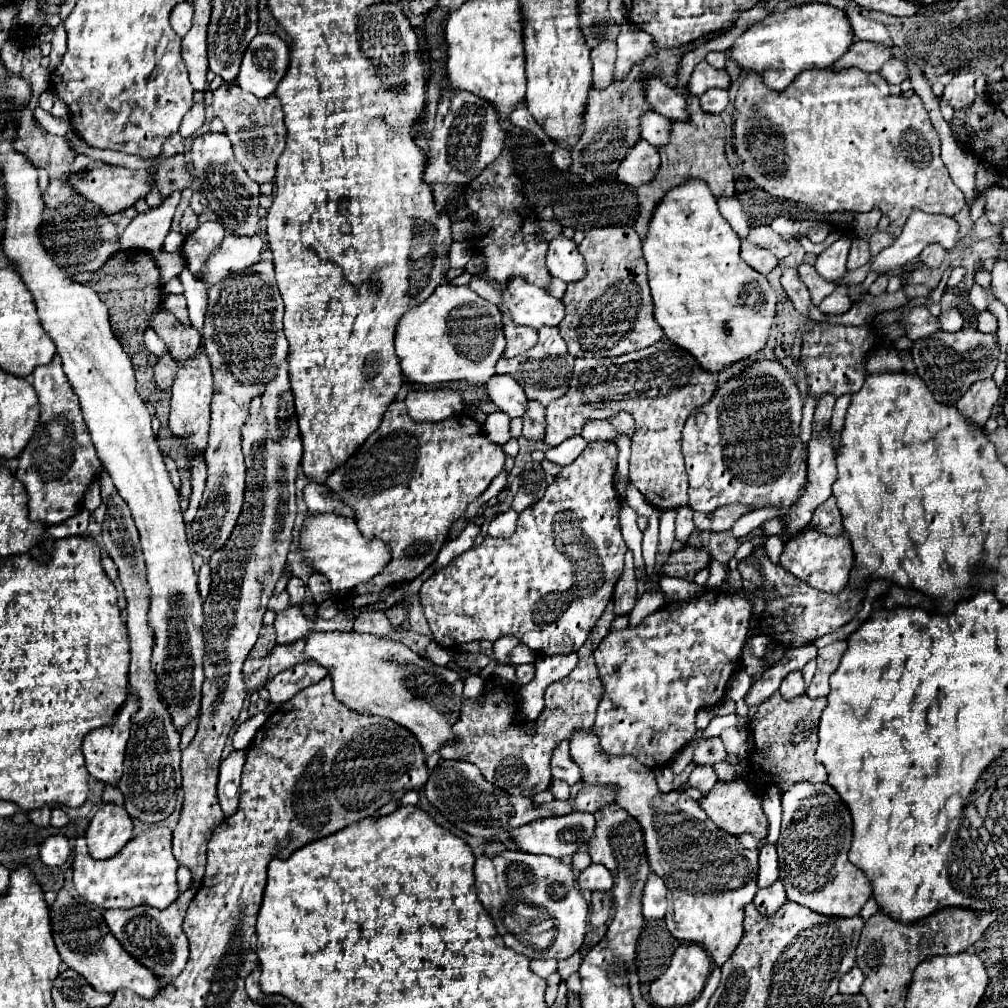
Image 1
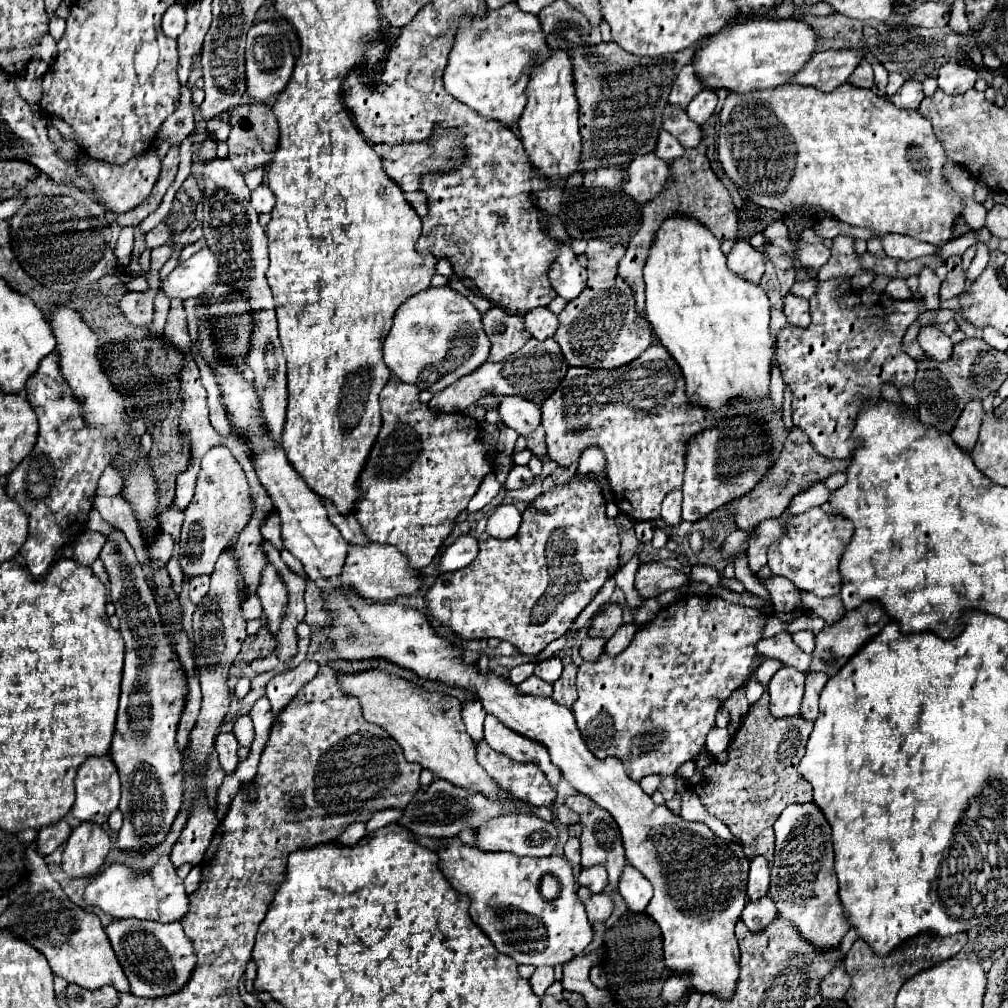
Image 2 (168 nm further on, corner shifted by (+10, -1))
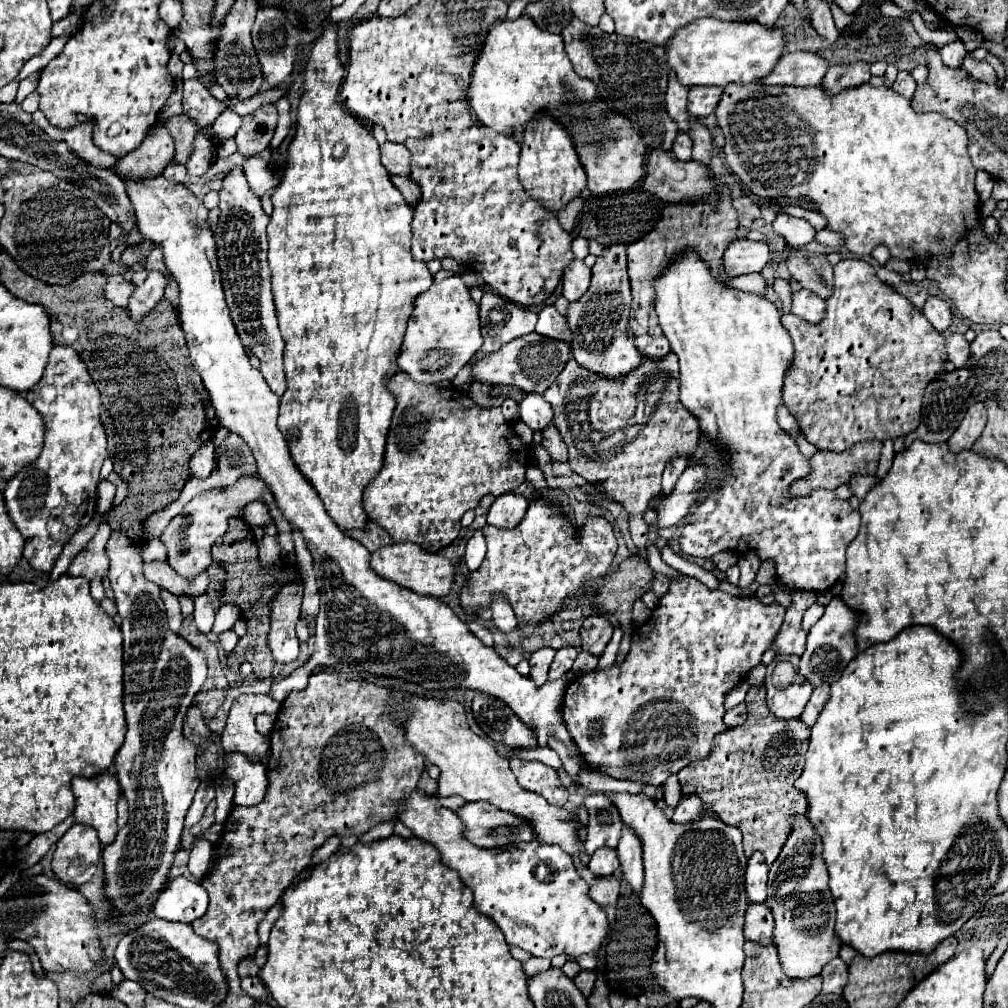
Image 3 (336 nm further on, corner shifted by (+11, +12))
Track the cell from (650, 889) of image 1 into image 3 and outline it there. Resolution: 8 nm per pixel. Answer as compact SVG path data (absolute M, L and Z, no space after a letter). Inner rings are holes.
M623 825L621 829L617 853L621 859L623 879L631 885L633 891L639 893L643 887L643 849L639 845L639 839L635 837L635 831L627 829L627 825Z

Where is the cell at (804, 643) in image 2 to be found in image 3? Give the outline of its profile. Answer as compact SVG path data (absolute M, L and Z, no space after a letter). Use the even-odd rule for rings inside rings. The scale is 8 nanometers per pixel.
M813 603L809 609L807 609L807 613L805 613L805 617L803 617L803 629L805 631L809 631L811 629L811 625L823 615L823 605L821 603Z

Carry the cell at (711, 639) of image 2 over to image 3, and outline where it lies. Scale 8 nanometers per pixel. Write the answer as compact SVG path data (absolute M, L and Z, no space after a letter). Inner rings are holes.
M679 577L679 579L671 579L669 591L661 597L657 609L653 611L651 619L637 627L631 639L631 651L625 657L623 665L613 665L607 671L591 671L591 673L583 673L577 681L573 681L565 693L565 701L563 701L563 721L567 725L567 731L571 733L571 739L577 745L577 751L581 755L581 759L597 769L603 771L609 777L615 779L629 779L629 781L641 781L645 785L663 785L667 781L669 775L679 773L679 769L707 759L713 747L713 739L715 735L727 731L727 725L723 723L723 715L725 715L725 697L727 693L737 687L741 681L745 681L747 673L761 663L763 653L771 647L771 641L775 641L775 633L779 633L781 623L785 617L785 609L779 603L771 603L771 605L763 605L759 599L755 597L733 597L729 593L723 591L711 591L707 589L703 583L699 583L693 577Z

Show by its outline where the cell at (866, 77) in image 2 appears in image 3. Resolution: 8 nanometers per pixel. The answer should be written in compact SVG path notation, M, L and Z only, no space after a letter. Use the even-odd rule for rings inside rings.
M849 63L849 65L831 65L831 69L823 77L825 81L821 83L821 89L825 89L827 95L841 93L843 89L849 87L859 87L863 83L869 83L871 73L867 63Z

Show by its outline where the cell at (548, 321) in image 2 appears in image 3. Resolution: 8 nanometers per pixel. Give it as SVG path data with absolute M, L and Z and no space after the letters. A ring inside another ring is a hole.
M553 305L543 307L543 311L539 313L539 321L537 321L535 331L543 337L551 337L557 341L571 343L571 329L569 329L565 317Z

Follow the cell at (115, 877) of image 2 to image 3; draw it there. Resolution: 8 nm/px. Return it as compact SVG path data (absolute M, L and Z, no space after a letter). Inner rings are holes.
M185 877L171 879L167 887L161 891L153 915L175 921L175 923L193 923L195 919L207 913L209 897L199 881L191 881Z

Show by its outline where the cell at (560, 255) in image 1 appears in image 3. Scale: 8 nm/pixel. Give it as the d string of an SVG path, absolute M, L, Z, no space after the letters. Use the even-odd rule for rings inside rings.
M575 259L563 275L563 295L567 301L579 301L579 297L583 297L583 293L589 289L591 283L591 269Z

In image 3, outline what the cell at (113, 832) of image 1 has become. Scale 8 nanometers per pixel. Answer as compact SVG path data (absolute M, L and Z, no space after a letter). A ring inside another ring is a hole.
M75 823L55 845L51 869L65 885L87 883L99 863L101 845L95 829Z

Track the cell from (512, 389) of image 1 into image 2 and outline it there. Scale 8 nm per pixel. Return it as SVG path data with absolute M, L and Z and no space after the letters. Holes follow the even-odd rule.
M504 396L498 404L498 414L504 424L514 428L520 436L528 436L540 424L540 408L520 396Z

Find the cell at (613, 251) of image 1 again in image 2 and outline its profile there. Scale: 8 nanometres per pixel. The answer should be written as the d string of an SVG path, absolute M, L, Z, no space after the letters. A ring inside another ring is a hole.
M602 238L588 240L588 284L578 298L568 302L558 314L558 330L552 336L570 366L616 368L638 358L652 344L652 330L648 320L636 310L632 286L620 278L618 262L626 254L622 244L610 244Z

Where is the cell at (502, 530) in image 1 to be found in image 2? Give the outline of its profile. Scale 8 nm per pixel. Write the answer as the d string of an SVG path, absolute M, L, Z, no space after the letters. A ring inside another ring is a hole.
M502 504L498 506L498 510L488 518L486 524L486 534L490 534L492 538L512 538L516 536L518 528L520 528L520 512L516 510L516 506L512 504Z

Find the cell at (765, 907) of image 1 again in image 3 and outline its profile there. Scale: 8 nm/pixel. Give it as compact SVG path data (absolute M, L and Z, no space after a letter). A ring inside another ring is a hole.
M751 903L745 913L745 939L759 945L769 945L773 937L771 911L765 903Z

